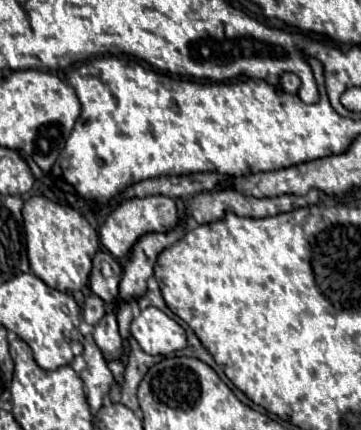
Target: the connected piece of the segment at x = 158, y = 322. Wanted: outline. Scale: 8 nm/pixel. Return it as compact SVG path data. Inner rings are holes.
M149 306L131 322L131 336L147 354L173 354L187 346L185 330L165 312Z

